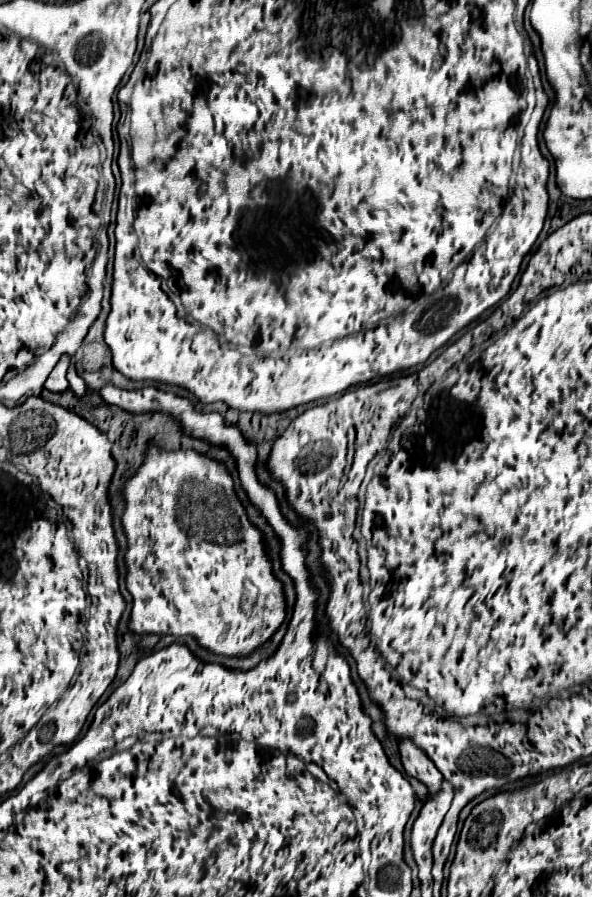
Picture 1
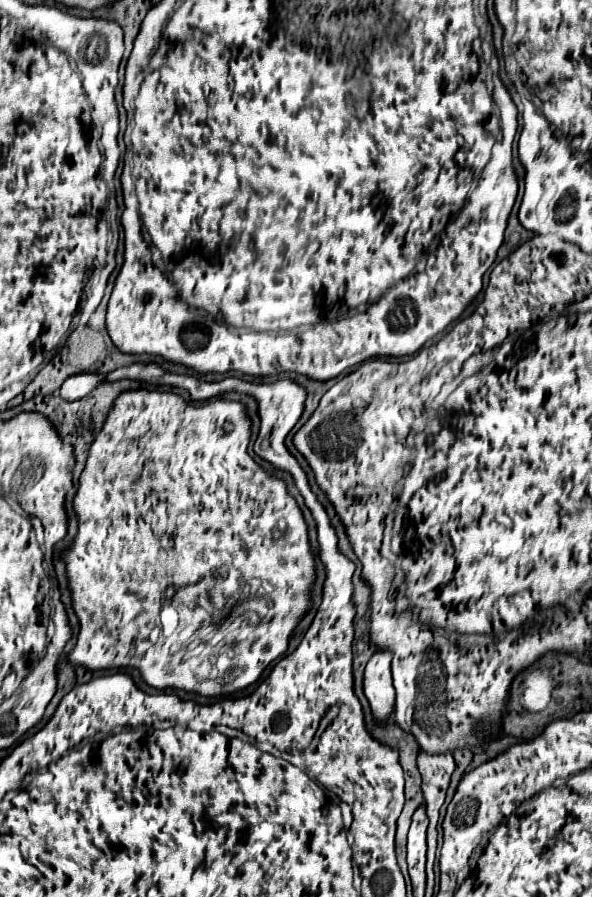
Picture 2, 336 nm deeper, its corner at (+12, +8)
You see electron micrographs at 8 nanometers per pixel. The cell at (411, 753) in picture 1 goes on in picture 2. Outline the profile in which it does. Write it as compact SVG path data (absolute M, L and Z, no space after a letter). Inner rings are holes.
M375 653L371 661L365 667L365 697L371 703L371 711L377 723L385 725L389 715L393 715L395 707L395 687L393 687L393 677L391 677L391 653Z

